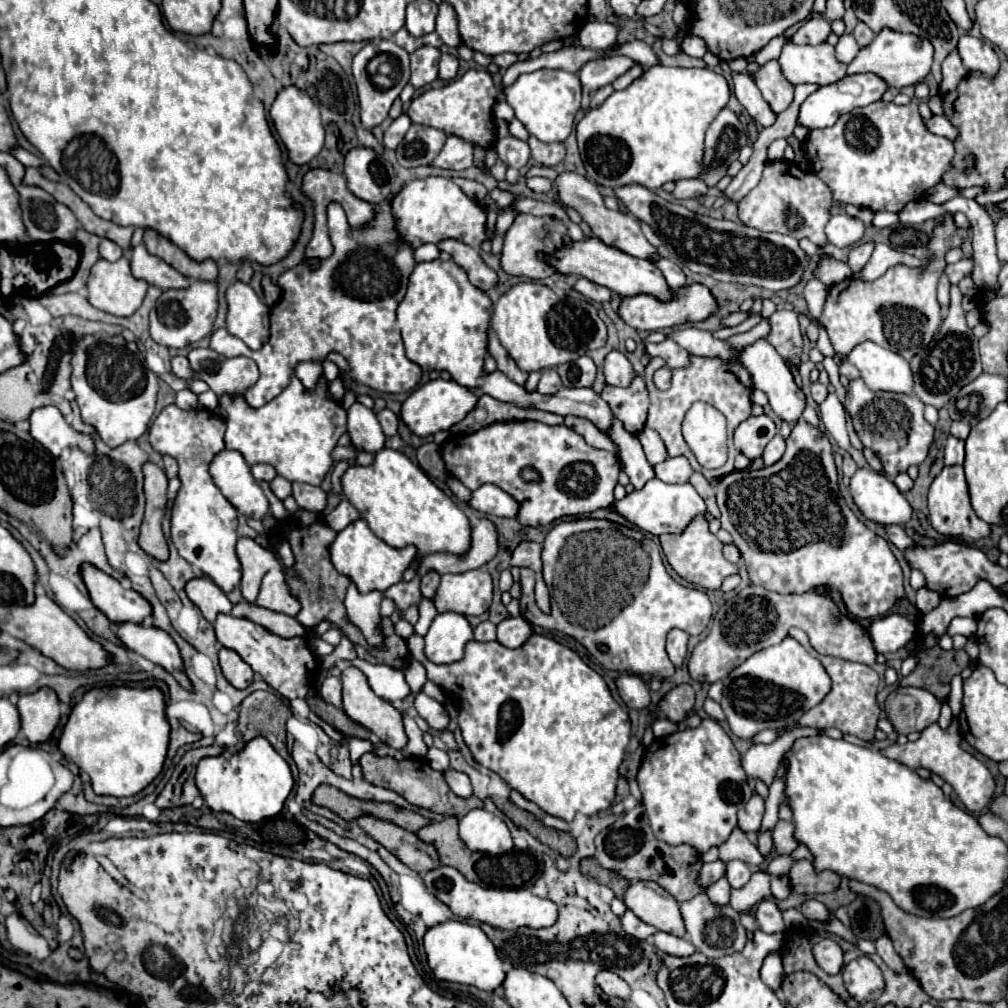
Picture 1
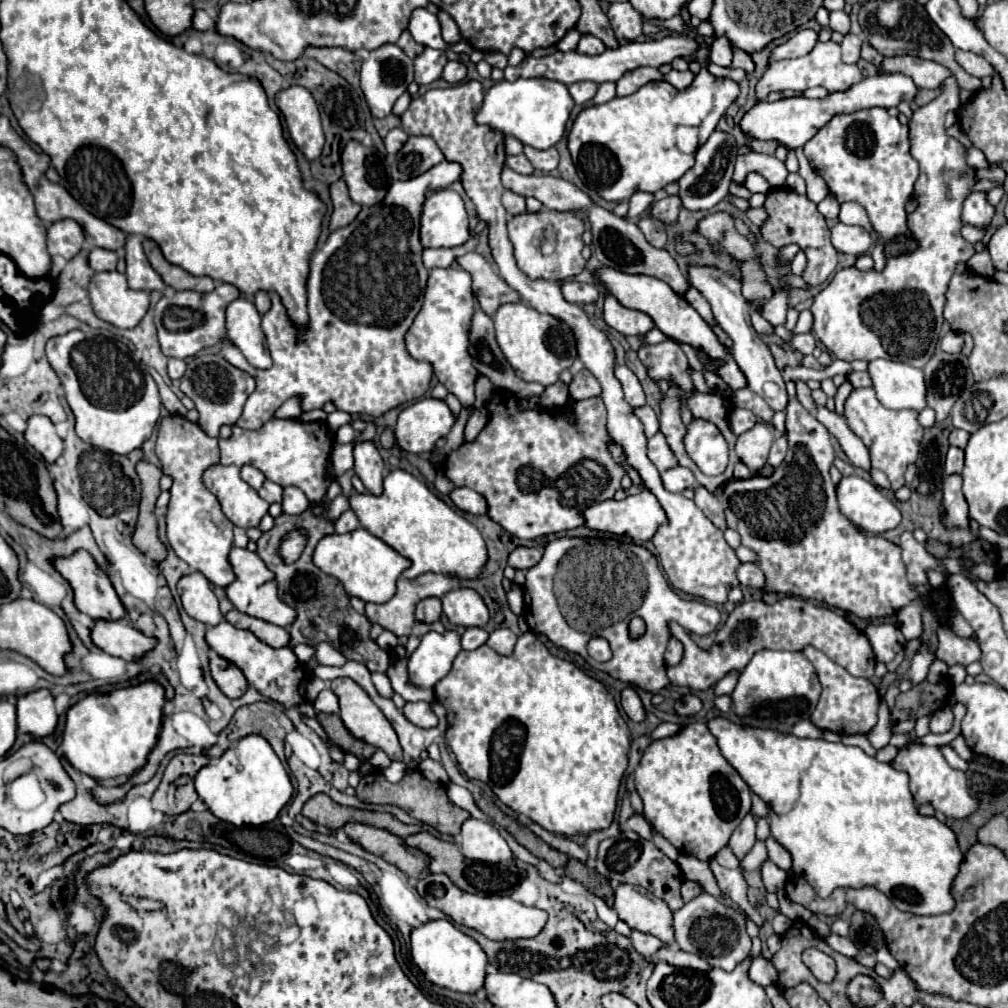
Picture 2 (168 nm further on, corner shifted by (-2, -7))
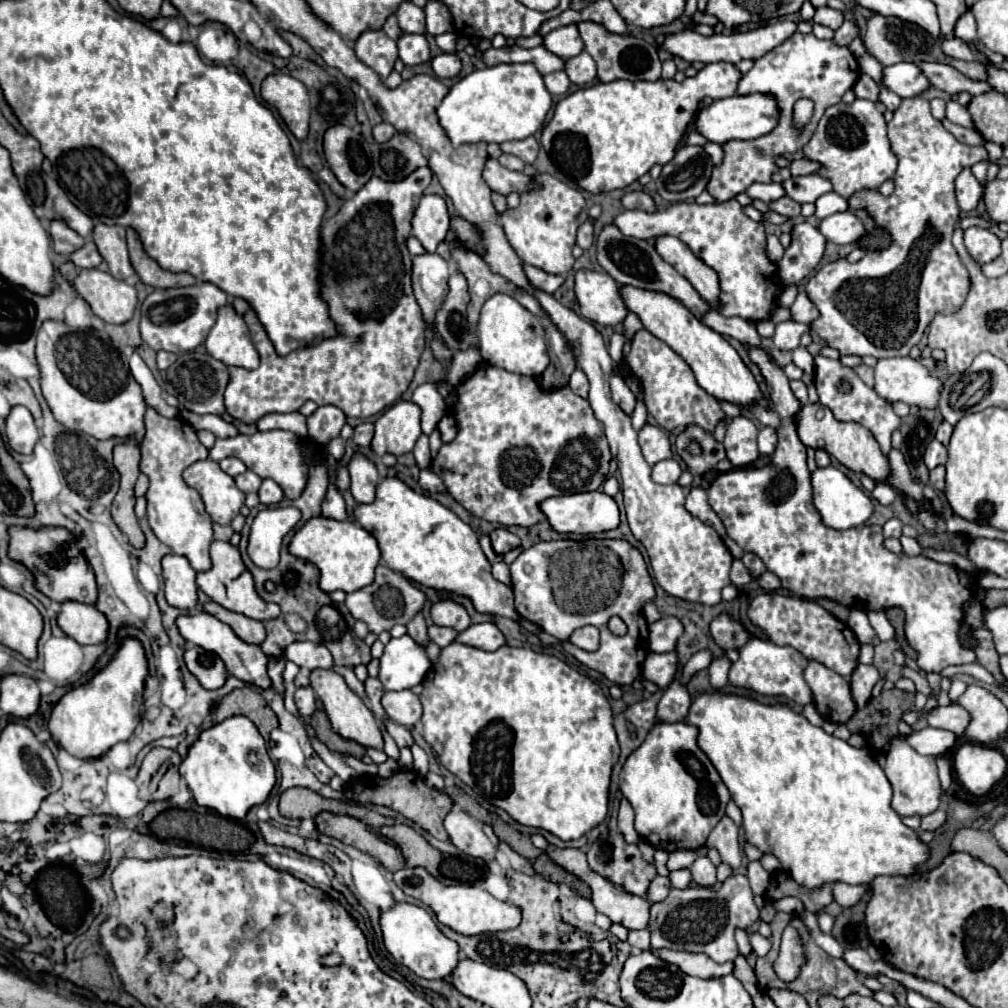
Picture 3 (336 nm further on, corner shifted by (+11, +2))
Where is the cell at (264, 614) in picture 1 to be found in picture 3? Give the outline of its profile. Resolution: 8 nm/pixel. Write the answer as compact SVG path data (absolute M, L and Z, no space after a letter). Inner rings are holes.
M208 601L204 605L204 611L208 611L210 615L214 615L216 619L220 619L222 623L230 625L234 629L234 633L244 639L246 643L262 643L266 639L266 627L262 621L256 621L256 619L250 619L246 615L240 615L240 613L234 613L234 611L228 611L224 609L222 605L214 603L214 601Z

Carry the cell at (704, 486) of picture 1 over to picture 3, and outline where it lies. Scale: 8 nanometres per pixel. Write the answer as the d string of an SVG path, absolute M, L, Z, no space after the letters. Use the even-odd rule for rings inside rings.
M690 487L688 489L688 493L686 493L686 509L694 517L698 517L700 521L704 521L706 525L714 527L720 537L726 535L726 529L724 529L722 521L718 519L718 515L712 511L712 507L708 503L708 497L706 497L706 491L702 487Z

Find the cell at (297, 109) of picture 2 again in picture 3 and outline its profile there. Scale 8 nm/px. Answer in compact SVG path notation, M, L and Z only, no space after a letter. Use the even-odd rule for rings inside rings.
M286 73L268 75L262 83L262 99L270 103L292 131L298 141L304 141L308 135L308 119L310 119L310 103L308 91Z

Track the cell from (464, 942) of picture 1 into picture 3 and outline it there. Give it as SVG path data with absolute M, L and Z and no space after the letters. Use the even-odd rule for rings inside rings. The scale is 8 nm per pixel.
M396 903L392 909L384 911L380 917L382 933L384 933L384 945L392 953L392 957L412 969L418 977L424 979L444 979L450 977L452 971L458 965L458 943L448 939L436 925L436 921L430 917L430 913L424 907L410 905L410 903Z

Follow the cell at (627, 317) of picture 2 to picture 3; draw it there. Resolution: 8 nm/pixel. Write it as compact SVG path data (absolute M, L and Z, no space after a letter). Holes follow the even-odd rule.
M578 271L576 273L576 297L580 313L598 325L618 325L626 319L628 309L618 295L618 283L606 273Z

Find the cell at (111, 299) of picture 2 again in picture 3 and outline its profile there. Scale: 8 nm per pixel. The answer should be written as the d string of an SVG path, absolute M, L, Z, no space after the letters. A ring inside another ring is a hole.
M82 269L74 279L78 295L90 305L92 313L106 323L124 323L132 317L138 297L126 281L114 279L100 269Z

